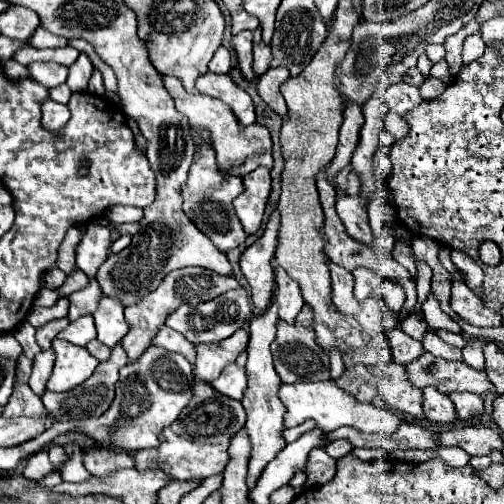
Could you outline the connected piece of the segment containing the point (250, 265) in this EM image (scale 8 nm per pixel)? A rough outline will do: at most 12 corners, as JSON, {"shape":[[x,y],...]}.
{"shape":[[278,207],[262,237],[244,249],[240,271],[256,309],[274,289],[272,259],[278,245]]}

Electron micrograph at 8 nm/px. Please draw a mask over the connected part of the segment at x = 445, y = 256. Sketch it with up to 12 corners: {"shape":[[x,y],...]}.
{"shape":[[450,249],[438,259],[452,275],[450,307],[476,327],[498,327],[500,315],[460,279]]}

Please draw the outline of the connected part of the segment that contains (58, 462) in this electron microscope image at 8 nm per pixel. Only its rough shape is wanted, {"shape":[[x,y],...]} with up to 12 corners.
{"shape":[[50,447],[50,461],[60,469],[68,461],[62,447]]}

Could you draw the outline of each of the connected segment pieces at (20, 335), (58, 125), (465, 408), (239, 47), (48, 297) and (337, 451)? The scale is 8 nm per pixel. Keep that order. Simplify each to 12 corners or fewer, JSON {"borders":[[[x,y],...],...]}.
{"borders":[[[21,324],[13,335],[24,355],[34,360],[41,348],[35,339],[35,328]],[[52,99],[42,103],[42,125],[60,133],[70,117],[65,104]],[[450,393],[462,421],[484,413],[484,401],[476,393]],[[252,31],[232,37],[238,65],[246,79],[252,71]],[[40,289],[36,305],[52,307],[58,301],[54,289]],[[344,439],[332,441],[324,449],[330,457],[340,459],[352,451]]]}

